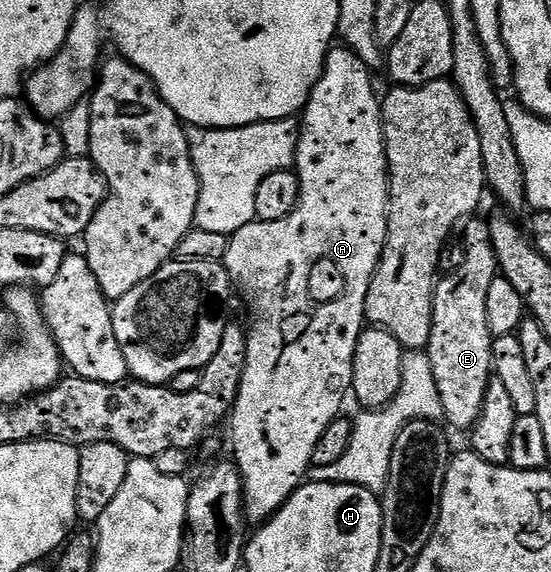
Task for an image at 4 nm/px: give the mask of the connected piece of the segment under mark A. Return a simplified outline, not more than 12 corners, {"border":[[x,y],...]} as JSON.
{"border":[[333,46],[286,218],[223,265],[252,328],[230,413],[272,519],[341,415],[388,233],[370,69]]}

